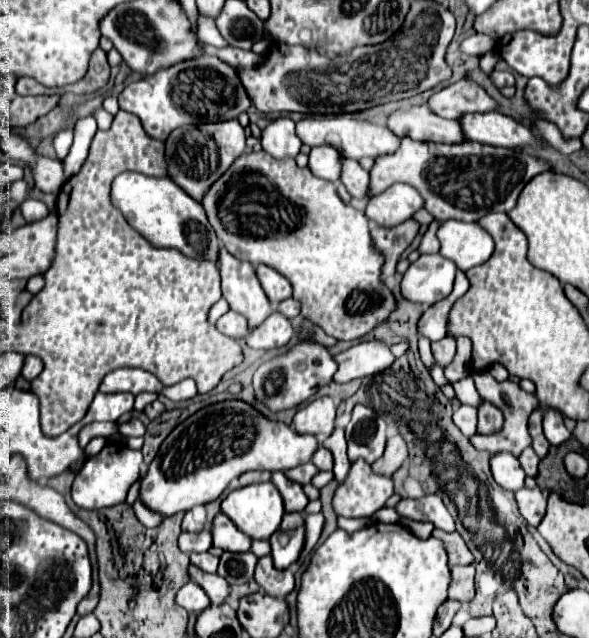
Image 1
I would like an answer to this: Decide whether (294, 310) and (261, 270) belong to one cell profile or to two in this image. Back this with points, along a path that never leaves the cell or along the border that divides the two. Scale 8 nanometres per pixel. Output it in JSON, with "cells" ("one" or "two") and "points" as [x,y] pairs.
{"cells":"two","points":[[274,308],[278,304],[280,304],[280,302],[283,302],[284,300],[287,300],[288,298],[292,297]]}

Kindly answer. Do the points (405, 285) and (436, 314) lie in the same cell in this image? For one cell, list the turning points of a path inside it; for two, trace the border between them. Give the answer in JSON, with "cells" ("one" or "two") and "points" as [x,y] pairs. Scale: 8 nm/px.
{"cells":"two","points":[[424,308],[436,304],[436,302],[443,300],[450,294],[455,285],[457,269]]}

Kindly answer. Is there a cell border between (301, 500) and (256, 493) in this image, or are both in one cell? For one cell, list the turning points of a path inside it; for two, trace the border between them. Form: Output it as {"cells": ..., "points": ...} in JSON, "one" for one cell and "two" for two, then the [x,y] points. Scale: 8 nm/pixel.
{"cells":"two","points":[[270,481],[271,485],[274,485],[278,489],[278,492],[282,497],[285,513]]}

